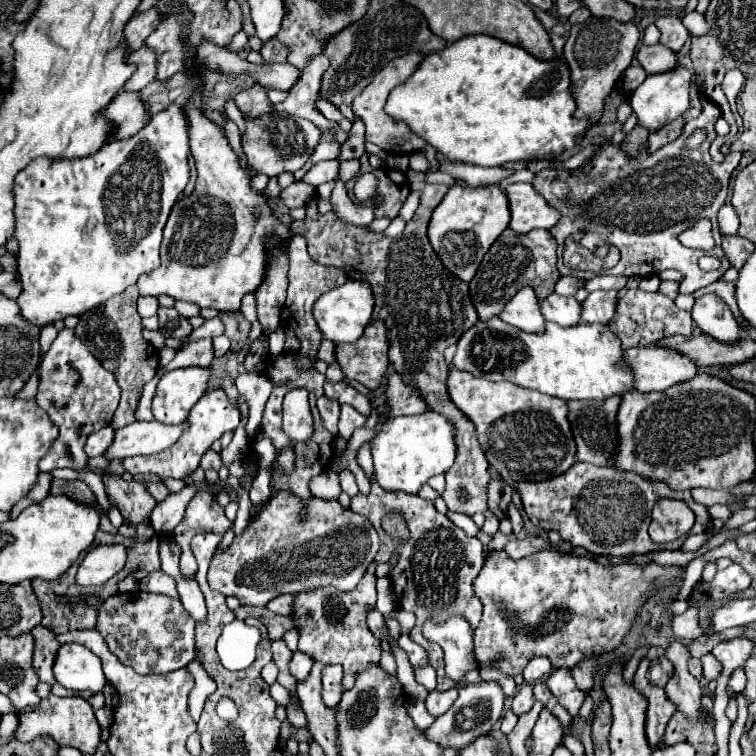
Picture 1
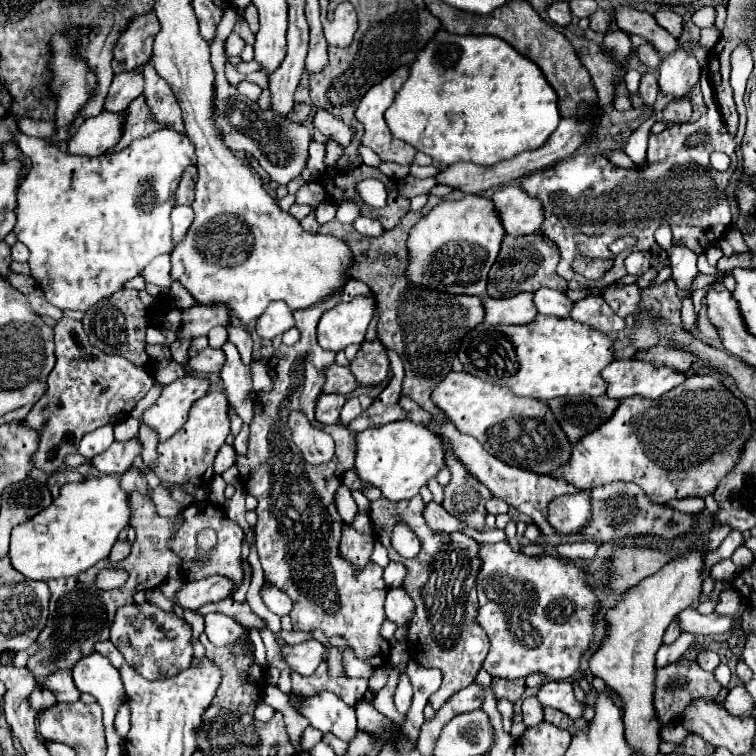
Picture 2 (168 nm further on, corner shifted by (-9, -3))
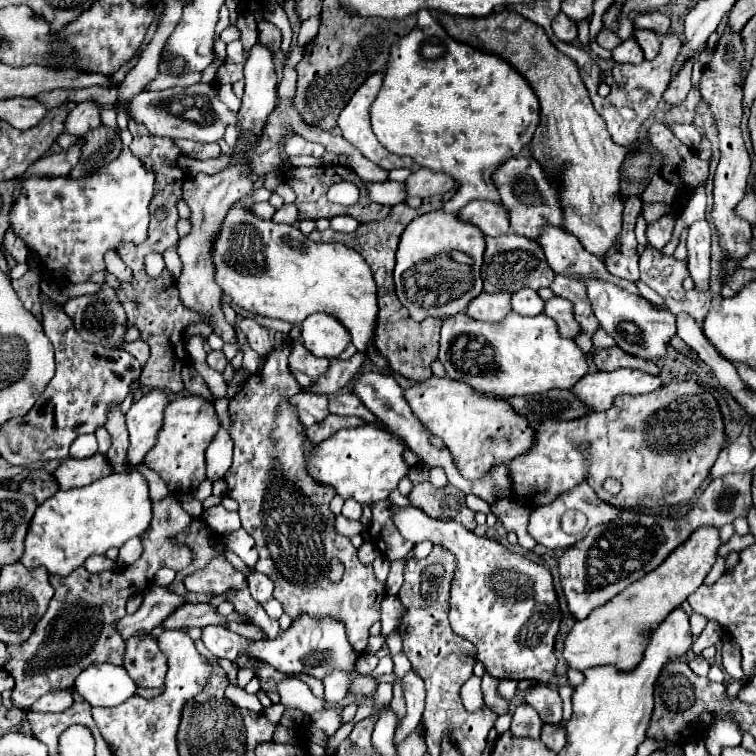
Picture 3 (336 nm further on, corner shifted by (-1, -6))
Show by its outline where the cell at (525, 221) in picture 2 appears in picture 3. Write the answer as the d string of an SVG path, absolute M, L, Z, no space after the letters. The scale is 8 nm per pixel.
M470 201L458 211L458 217L464 223L476 225L488 237L506 235L510 229L508 211L492 201Z

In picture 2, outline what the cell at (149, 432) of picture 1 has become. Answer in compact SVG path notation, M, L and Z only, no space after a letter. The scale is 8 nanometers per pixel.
M140 438L114 442L106 452L98 454L92 460L92 466L102 474L124 474L124 470L128 470L140 454L142 454Z

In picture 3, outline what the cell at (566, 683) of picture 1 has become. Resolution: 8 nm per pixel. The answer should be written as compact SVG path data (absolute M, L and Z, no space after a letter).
M534 685L524 691L524 701L538 711L544 723L562 721L562 701L556 689L548 689L546 685Z

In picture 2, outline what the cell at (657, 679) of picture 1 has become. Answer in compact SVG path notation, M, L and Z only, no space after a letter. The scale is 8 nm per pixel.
M680 658L674 664L668 664L668 666L660 668L660 670L656 670L654 708L656 708L656 714L658 714L660 722L668 724L668 722L678 720L678 716L690 704L690 700L696 700L696 698L712 700L712 698L716 698L718 692L720 692L720 684L718 684L718 680L714 678L712 672L704 672L694 660Z

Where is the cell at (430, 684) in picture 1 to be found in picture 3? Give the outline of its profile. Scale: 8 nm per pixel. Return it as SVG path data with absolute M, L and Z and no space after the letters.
M408 671L402 677L402 691L408 705L408 713L400 723L400 727L396 729L396 743L402 741L412 729L416 729L416 725L420 725L424 713L424 697L426 697L424 681L420 681L420 675L416 671Z

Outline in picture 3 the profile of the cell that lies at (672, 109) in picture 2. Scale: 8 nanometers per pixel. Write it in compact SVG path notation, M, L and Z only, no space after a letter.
M688 59L686 65L682 65L682 69L676 73L676 77L670 81L668 89L664 91L664 101L666 103L682 103L690 91L690 77L692 77L692 61Z

